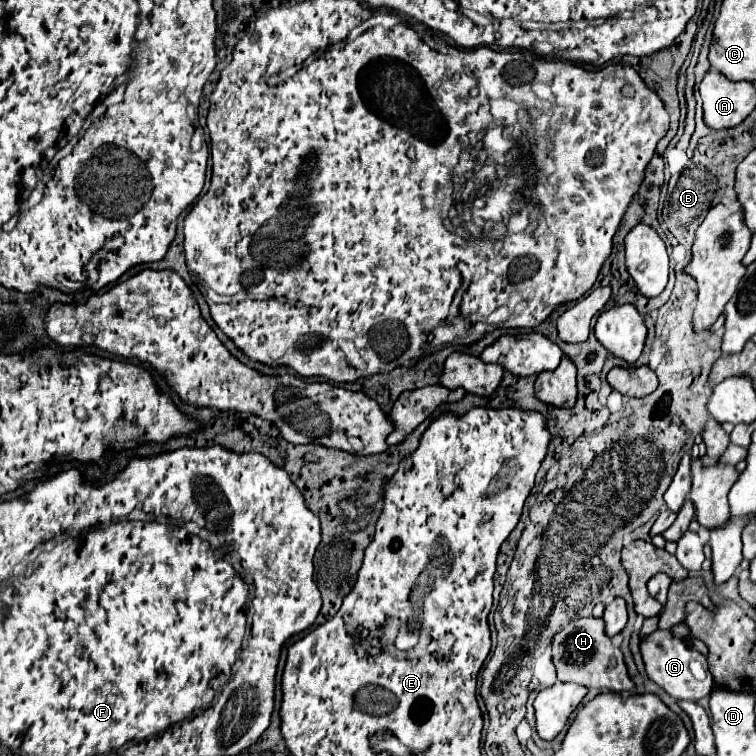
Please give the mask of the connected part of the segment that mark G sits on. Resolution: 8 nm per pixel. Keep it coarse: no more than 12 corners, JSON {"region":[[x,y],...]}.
{"region":[[654,631],[646,675],[676,701],[700,701],[714,681],[706,657]]}

